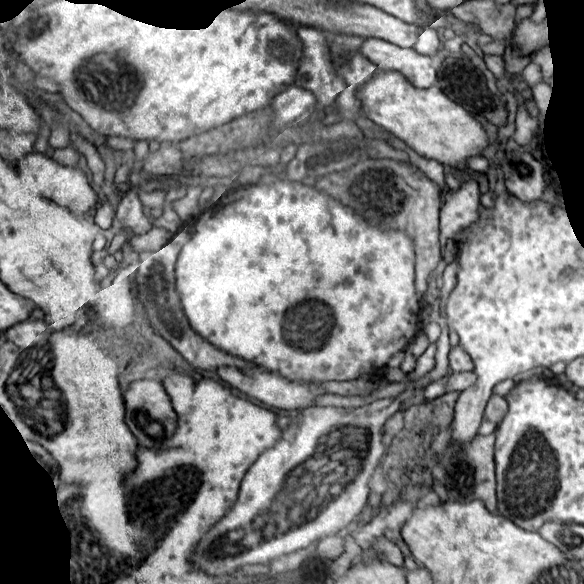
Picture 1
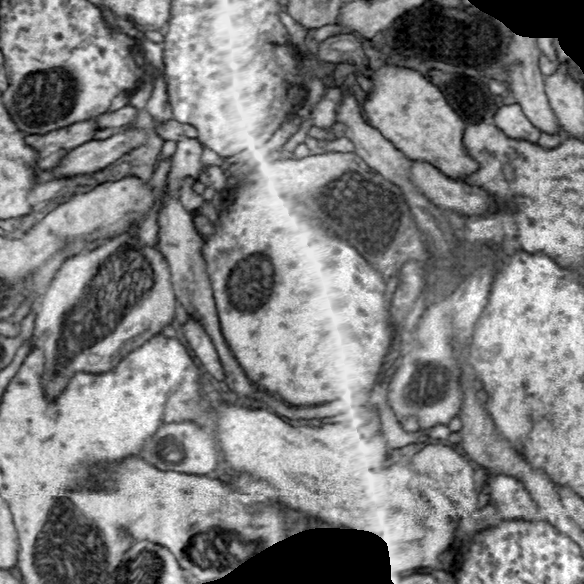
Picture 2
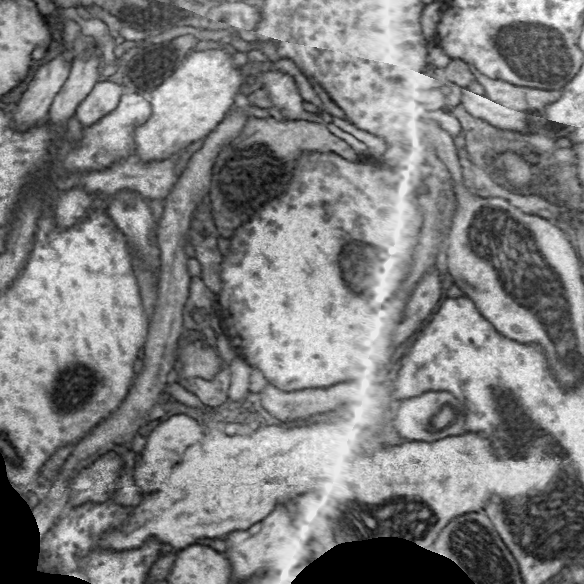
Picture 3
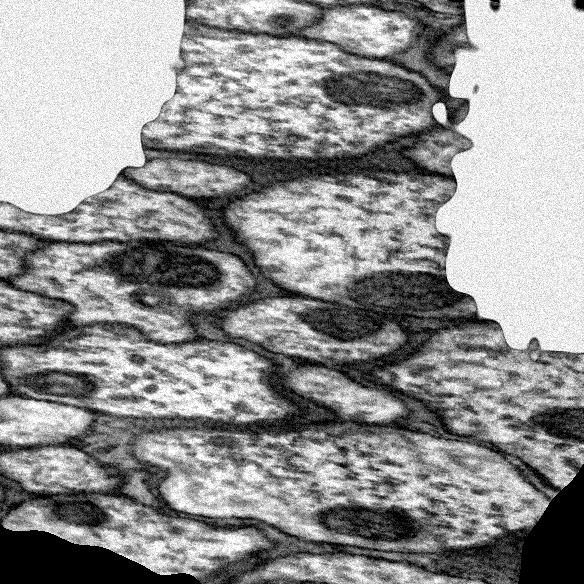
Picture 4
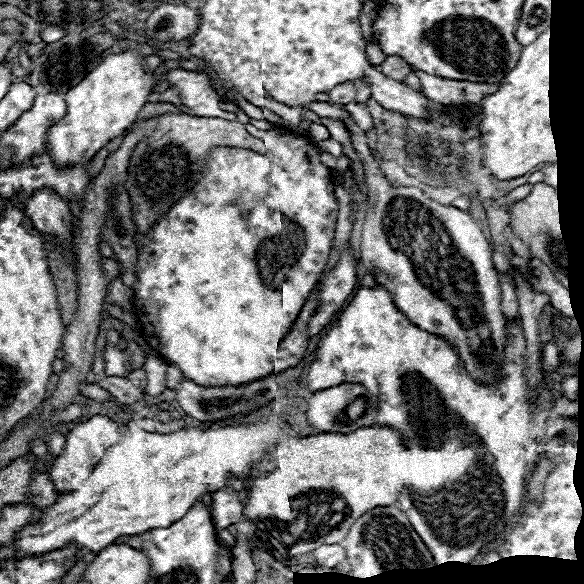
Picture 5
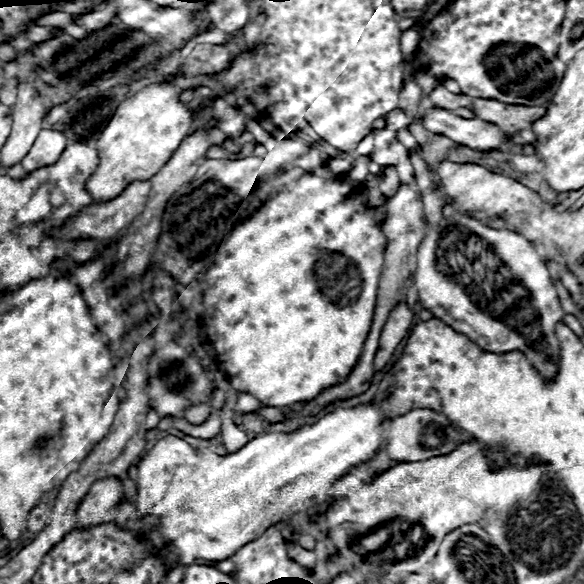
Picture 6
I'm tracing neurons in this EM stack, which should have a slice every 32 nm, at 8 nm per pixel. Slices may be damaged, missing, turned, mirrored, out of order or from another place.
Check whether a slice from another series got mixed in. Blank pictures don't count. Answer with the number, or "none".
4

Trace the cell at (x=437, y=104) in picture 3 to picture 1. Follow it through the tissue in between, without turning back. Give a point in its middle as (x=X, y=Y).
(x=458, y=360)

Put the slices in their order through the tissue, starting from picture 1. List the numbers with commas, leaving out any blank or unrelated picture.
1, 5, 3, 6, 2

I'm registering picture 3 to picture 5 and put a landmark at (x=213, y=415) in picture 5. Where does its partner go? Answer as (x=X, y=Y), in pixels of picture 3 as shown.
(x=294, y=417)

